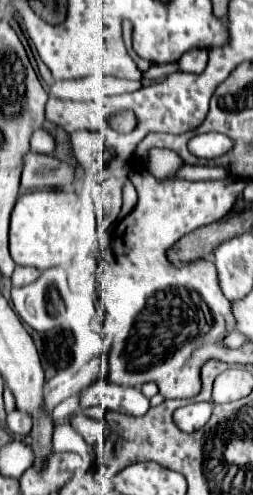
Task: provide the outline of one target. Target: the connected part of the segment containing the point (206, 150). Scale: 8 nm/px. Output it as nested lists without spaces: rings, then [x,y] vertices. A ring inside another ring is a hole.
[[[203,133],[203,135],[195,135],[189,141],[189,151],[197,157],[205,157],[205,159],[213,159],[219,157],[223,153],[227,153],[233,147],[233,141],[227,135],[219,135],[219,133]]]

